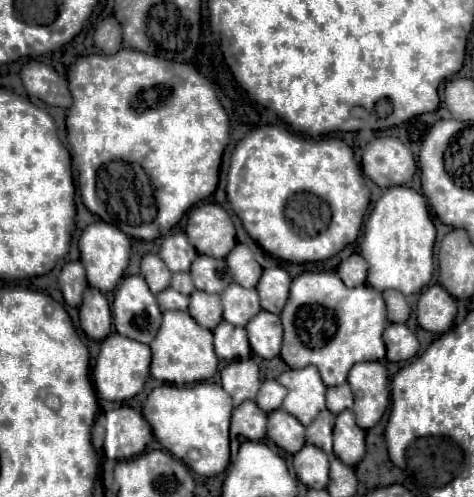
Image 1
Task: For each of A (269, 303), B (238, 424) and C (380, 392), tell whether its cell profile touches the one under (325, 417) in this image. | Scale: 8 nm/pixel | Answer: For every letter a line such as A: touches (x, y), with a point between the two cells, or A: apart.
A: apart
B: apart
C: apart

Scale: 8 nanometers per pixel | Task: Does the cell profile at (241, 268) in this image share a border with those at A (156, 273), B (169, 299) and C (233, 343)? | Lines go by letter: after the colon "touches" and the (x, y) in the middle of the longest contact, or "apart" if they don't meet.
A: apart
B: apart
C: apart

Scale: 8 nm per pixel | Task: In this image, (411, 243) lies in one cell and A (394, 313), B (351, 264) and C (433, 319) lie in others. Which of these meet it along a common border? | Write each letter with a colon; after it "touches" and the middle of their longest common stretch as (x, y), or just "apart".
A: touches (397, 291)
B: touches (364, 259)
C: touches (424, 287)

